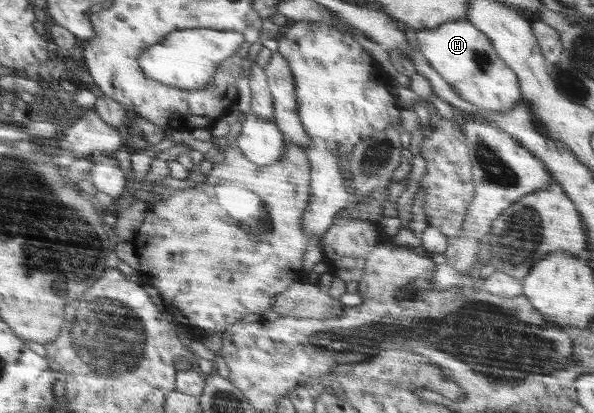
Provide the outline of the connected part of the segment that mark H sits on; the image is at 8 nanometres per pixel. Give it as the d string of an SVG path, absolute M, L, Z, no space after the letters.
M468 20L416 30L419 51L432 69L467 103L485 111L511 111L522 99L519 79L497 55L490 39Z

